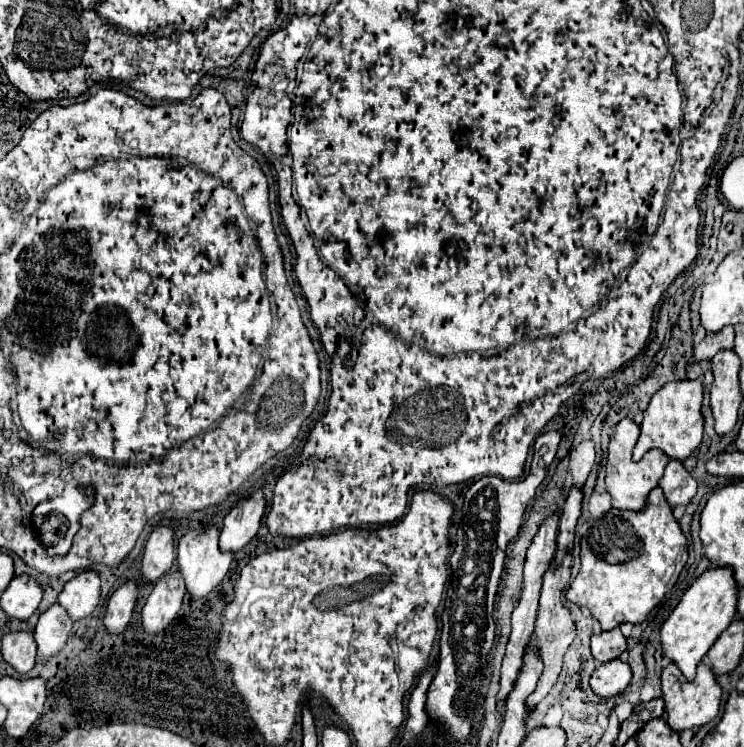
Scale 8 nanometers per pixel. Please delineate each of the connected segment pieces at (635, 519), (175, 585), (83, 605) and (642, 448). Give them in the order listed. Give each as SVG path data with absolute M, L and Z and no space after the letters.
M656 487L640 511L610 509L600 519L592 521L588 531L582 531L582 567L578 577L566 591L566 599L588 607L602 629L614 629L620 623L642 623L648 613L672 589L674 581L666 579L666 569L676 563L686 537L672 515L672 507Z
M178 571L158 579L142 609L144 631L148 631L148 635L160 635L178 615L184 595L186 587Z
M84 571L70 579L58 595L58 605L68 611L72 621L92 615L100 601L100 577L96 571Z
M684 379L666 383L650 401L644 411L644 421L640 425L642 433L634 447L632 459L640 461L642 455L650 449L662 449L670 459L684 461L692 455L692 451L702 443L704 433L704 415L702 415L702 401L704 401L704 387L702 379Z

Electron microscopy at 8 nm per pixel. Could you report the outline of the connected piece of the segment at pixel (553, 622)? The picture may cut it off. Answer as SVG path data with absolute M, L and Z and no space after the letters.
M568 555L562 565L554 565L546 571L544 575L544 585L542 585L542 595L540 595L540 609L538 609L538 619L536 619L536 635L538 635L538 649L540 649L540 657L544 663L544 671L540 675L540 681L536 685L536 691L528 697L528 707L534 707L538 701L544 699L544 695L554 687L558 673L562 669L562 657L568 649L568 645L574 641L576 637L576 627L574 621L570 617L570 611L562 605L562 597L564 597L564 589L570 585L570 567L572 567L572 557Z

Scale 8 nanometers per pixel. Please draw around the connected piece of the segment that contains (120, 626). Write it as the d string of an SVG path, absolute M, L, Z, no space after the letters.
M132 581L124 583L114 591L104 615L104 625L110 635L120 635L128 627L136 597L138 597L138 589L136 589L136 583Z

